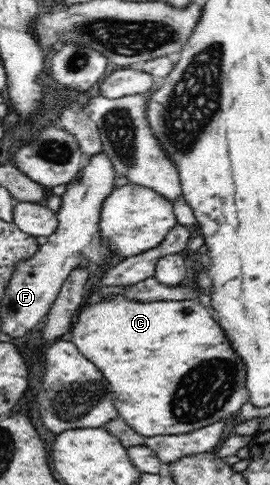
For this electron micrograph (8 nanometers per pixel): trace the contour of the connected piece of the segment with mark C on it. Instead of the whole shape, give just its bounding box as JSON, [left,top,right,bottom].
[69,296,249,437]

